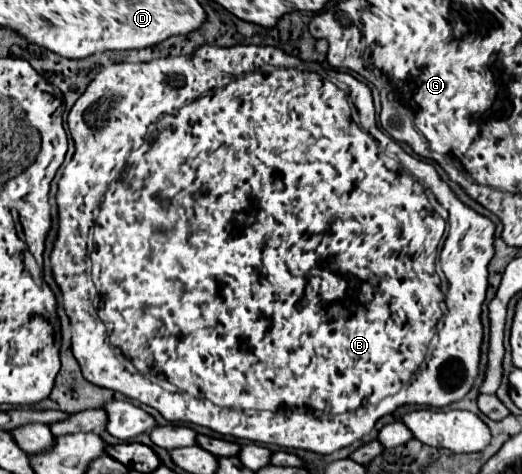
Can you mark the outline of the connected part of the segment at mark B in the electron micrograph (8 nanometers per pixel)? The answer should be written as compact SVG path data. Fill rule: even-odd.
M238 44L238 46L230 46L230 48L220 48L220 46L202 46L202 48L200 48L200 50L196 50L196 52L194 52L194 54L192 54L192 56L176 56L176 58L172 58L172 56L168 56L168 58L158 58L158 60L152 60L152 62L138 62L138 64L132 64L132 62L116 62L116 64L108 64L108 66L104 66L104 67L103 67L103 68L101 68L101 69L100 69L100 70L99 70L99 71L98 71L98 73L97 73L97 74L96 74L96 75L95 75L95 77L94 77L94 80L92 80L92 82L90 82L90 84L88 84L88 88L86 88L86 90L84 90L84 94L82 94L82 95L81 95L81 96L80 96L80 98L78 98L78 100L76 100L76 104L74 104L74 106L72 106L72 110L70 110L70 114L68 114L68 126L70 126L70 134L72 134L72 138L74 138L74 144L76 144L76 152L74 152L74 158L72 158L72 162L70 162L70 164L68 164L68 166L66 166L66 168L64 168L64 176L62 176L62 180L60 180L60 182L58 182L58 192L57 192L57 194L56 194L56 203L57 203L57 206L58 206L58 214L59 214L59 230L58 230L58 235L57 235L57 239L56 239L56 241L55 241L55 244L54 244L54 248L53 248L53 250L52 250L52 253L51 253L51 255L50 255L50 262L51 262L51 269L52 269L52 273L53 273L53 278L54 278L54 280L56 280L56 284L57 284L57 286L60 286L60 290L62 290L62 296L64 296L64 308L66 308L66 314L68 314L68 318L70 318L70 322L72 322L72 352L74 352L74 356L76 356L76 358L78 358L78 364L80 364L80 368L82 368L82 374L84 374L84 378L86 378L86 380L88 380L88 382L94 382L94 384L96 384L96 386L102 386L102 388L110 388L110 390L114 390L114 392L120 392L120 394L124 394L124 396L128 396L128 398L132 398L132 400L138 400L138 402L142 402L142 404L148 404L148 406L152 406L152 408L156 408L156 410L158 410L158 412L160 412L160 414L162 414L162 416L164 416L164 418L166 418L166 420L170 420L170 422L190 422L190 424L198 424L198 426L206 426L206 428L210 428L210 430L214 430L214 432L218 432L218 434L221 434L221 435L222 435L222 436L225 436L225 435L230 435L230 436L233 436L233 437L235 437L235 438L236 438L236 439L246 439L246 440L252 440L252 442L262 442L262 444L276 444L276 446L282 446L282 448L302 448L302 450L310 450L310 452L318 452L318 454L332 454L332 452L336 452L336 450L340 450L340 448L344 448L344 446L350 446L350 444L352 444L352 442L356 442L356 440L360 440L360 438L362 438L362 436L366 436L366 434L370 434L370 432L372 432L372 428L374 428L374 424L376 424L376 420L378 420L378 418L382 418L382 416L384 416L384 414L388 414L388 412L392 412L392 404L390 404L390 402L382 402L382 400L384 400L384 398L388 398L388 396L394 396L394 394L398 394L398 392L400 392L400 390L402 390L402 388L404 388L404 386L406 386L406 384L410 384L410 386L406 386L406 390L404 390L404 402L396 402L396 408L398 408L398 406L404 406L404 404L418 404L418 406L430 406L430 408L444 408L444 406L448 406L448 404L454 404L454 402L456 402L456 400L462 400L462 398L464 398L464 396L466 396L466 394L468 394L468 392L470 392L470 390L472 390L472 386L474 386L474 382L476 382L476 378L478 378L478 372L480 372L480 348L482 348L482 332L484 332L484 330L482 330L482 320L480 320L480 314L482 314L482 302L484 302L484 298L486 298L486 288L488 288L488 262L490 262L490 260L492 260L492 256L494 256L494 232L496 232L496 224L494 224L494 222L492 222L492 220L490 220L490 218L486 218L486 216L482 216L482 214L478 214L478 212L476 212L476 210L474 210L474 208L470 208L470 206L466 206L466 204L464 204L464 202L462 202L462 200L460 200L460 198L458 198L458 196L456 196L456 194L454 194L454 192L452 192L452 188L450 188L450 186L448 186L448 184L446 184L446 182L444 182L444 180L442 180L442 178L440 178L440 174L438 174L438 172L436 172L436 168L434 168L434 166L432 166L432 164L428 164L428 162L424 162L424 160L420 160L420 158L414 158L414 156L408 156L408 154L406 154L406 152L404 152L404 150L402 150L402 148L400 148L400 146L398 146L398 144L396 144L396 142L394 142L394 140L392 140L392 138L390 138L390 136L386 136L386 134L384 134L384 132L380 132L380 130L378 130L378 126L376 126L376 118L375 118L375 115L376 115L376 113L375 113L375 107L374 107L374 102L373 102L373 98L372 98L372 94L371 94L371 90L370 90L370 89L369 89L369 87L368 87L368 86L367 86L367 85L366 85L366 84L365 84L365 83L363 83L363 82L361 82L361 81L360 81L360 80L357 80L357 79L356 79L356 78L354 78L354 76L351 76L351 75L350 75L350 74L346 74L346 72L334 72L334 70L328 70L328 72L326 72L326 74L328 74L328 76L334 76L334 78L336 78L336 80L340 80L340 82L344 82L344 84L346 84L346 86L348 86L348 94L350 94L350 98L352 98L352 100L354 100L354 106L356 106L356 108L358 108L358 114L360 114L360 126L358 126L358 124L356 124L356 122L354 122L354 120L352 120L352 116L350 116L350 104L348 104L348 94L346 94L346 92L344 92L344 90L342 90L342 88L338 88L338 86L336 86L336 84L334 84L334 82L330 82L330 80L328 80L328 78L324 78L324 76L320 76L320 74L316 74L316 72L314 72L314 70L312 70L312 68L310 68L310 64L304 64L304 62L302 62L302 60L300 60L300 58L298 58L298 56L292 56L292 54L286 54L286 52L284 52L284 50L278 50L278 48L276 48L276 46L254 46L254 44L248 44L248 46L246 46L246 44ZM180 100L186 100L186 102L188 102L188 104L184 104L184 106L182 106L182 104L180 104ZM422 186L426 186L426 188L428 188L428 190L430 190L430 192L432 192L432 194L434 194L434 196L436 196L436 198L438 198L438 202L442 202L442 204L444 204L444 206L448 206L448 212L450 212L450 220L448 220L448 228L450 228L450 230L448 230L448 238L446 238L446 242L444 242L444 248L442 248L442 254L440 254L440 255L439 255L439 260L440 260L440 261L439 261L439 262L440 262L440 266L442 266L442 272L444 272L444 276L445 276L445 277L446 277L446 281L445 281L445 283L441 283L441 290L442 290L442 292L443 292L443 294L444 294L444 295L445 295L445 298L444 298L444 296L442 296L442 292L440 292L440 278L438 278L438 274L436 274L436 270L434 270L434 262L436 262L436 256L438 256L438 244L440 244L440 240L442 240L442 234L444 234L444 228L446 228L446 220L444 220L444 218L440 218L440 216L438 216L438 214L436 214L436 212L434 212L434 210L432 210L432 206L430 206L430 198L428 198L428 196L426 196L426 194L425 194L425 190L424 190L424 188L422 188ZM96 208L100 208L100 214L98 214L98 216L94 216L94 210L96 210ZM86 258L90 258L90 262L92 262L92 270L90 270L90 278L88 278L88 266L86 266ZM71 260L72 260L72 261L73 261L73 262L74 262L74 264L76 264L76 265L78 265L78 266L77 266L77 267L78 267L78 269L80 269L80 270L76 270L76 268L72 268L72 266L71 266ZM442 298L444 298L444 302L445 302L445 303L446 303L446 306L448 306L448 312L446 312L446 318L444 318L444 324L442 324L442 325L440 325L440 326L439 326L439 327L440 327L440 328L438 328L438 329L439 329L439 330L438 330L438 333L437 333L437 335L436 335L436 337L435 337L435 338L434 338L434 334L436 334L436 324L438 324L438 320L440 320L440 316L442 316L442 310L440 310L440 302L442 302Z

